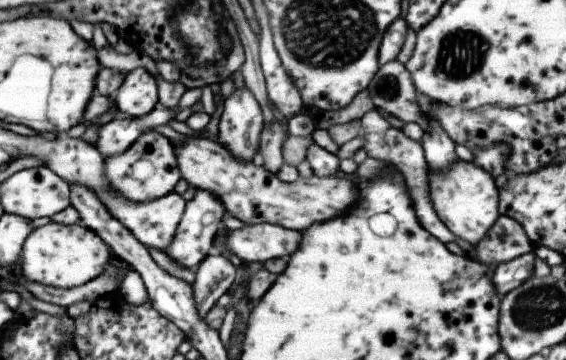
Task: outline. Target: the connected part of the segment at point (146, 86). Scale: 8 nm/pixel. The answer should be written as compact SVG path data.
M143 66L135 68L125 76L114 97L118 109L127 116L144 117L159 105L157 78Z

